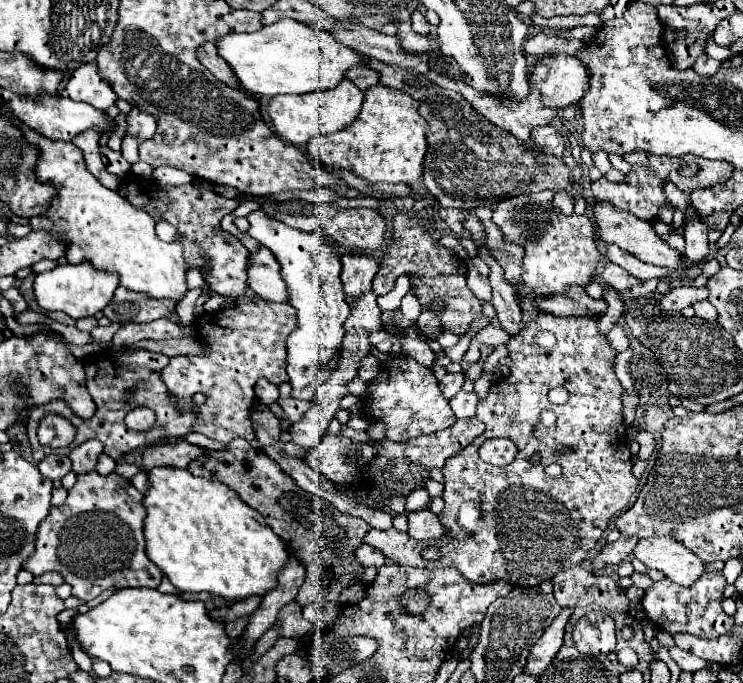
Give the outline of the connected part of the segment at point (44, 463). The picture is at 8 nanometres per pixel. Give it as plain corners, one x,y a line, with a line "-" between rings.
48,453
40,463
38,469
44,477
48,479
61,480
66,474
72,470
72,463
69,457
64,455
56,455
56,453

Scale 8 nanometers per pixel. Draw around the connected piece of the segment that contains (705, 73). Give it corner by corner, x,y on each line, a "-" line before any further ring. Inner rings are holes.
700,55
700,57
694,61
692,69
694,69
696,73
700,73
702,77
712,77
712,75
720,69
720,61
716,61
716,59
708,57
708,55

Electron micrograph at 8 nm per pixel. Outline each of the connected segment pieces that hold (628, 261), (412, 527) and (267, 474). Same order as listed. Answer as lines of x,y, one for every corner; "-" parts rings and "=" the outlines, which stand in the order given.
608,245
606,257
608,257
612,263
624,267
632,277
636,277
636,279
640,279
640,281
648,281
648,279
654,279
654,277
664,277
664,275
668,275
668,269
642,263
640,259
632,257
630,253
624,253
622,249
616,249
616,245
=
420,509
408,513
408,535
418,541
432,541
444,535
444,527
440,525
440,519
432,511
=
236,439
228,445
228,451
210,451
208,457
192,461
192,467
188,469
192,475
216,479
234,489
244,503
254,507
266,519
286,547
298,555
308,569
306,583
300,587
296,597
302,607
316,599
324,599
324,591
326,599
336,601
342,589
362,581
364,569
356,561
354,553
358,545
364,543
364,535
370,531
370,525
358,517
340,513
334,505
300,489
296,481
292,481
292,477
288,477
262,449
254,449
244,439

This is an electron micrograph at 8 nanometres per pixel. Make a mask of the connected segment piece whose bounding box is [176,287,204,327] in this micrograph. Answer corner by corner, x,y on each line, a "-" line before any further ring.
204,288
189,290
185,297
176,306
176,312
180,318
180,327
186,327
194,322
194,307
196,299
204,292

